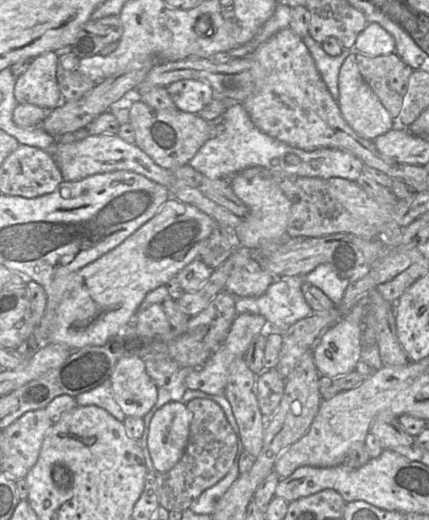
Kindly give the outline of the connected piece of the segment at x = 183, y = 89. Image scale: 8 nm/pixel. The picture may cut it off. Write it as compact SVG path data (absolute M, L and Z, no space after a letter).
M194 79L173 82L166 89L175 107L190 114L199 114L215 98L214 91L210 85Z

